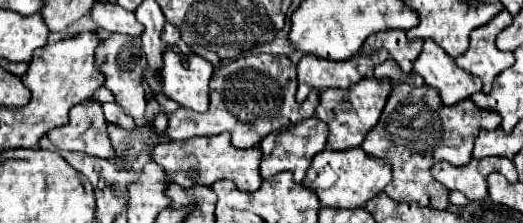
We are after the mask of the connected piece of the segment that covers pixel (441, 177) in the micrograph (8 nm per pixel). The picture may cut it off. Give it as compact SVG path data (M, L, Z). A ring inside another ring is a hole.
M472 159L468 165L462 165L462 167L456 167L444 161L432 167L432 175L436 181L440 181L450 191L464 193L470 201L478 201L488 195L486 173L488 169L482 167L482 161L478 159Z

